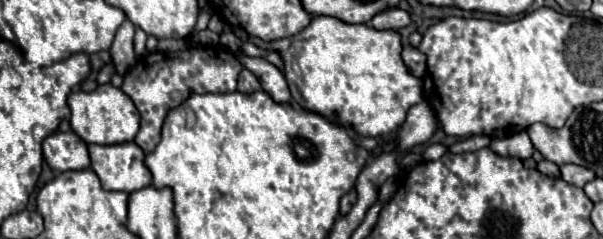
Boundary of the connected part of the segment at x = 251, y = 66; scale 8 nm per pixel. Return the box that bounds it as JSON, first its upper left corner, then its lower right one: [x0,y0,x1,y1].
[238,54,292,104]

